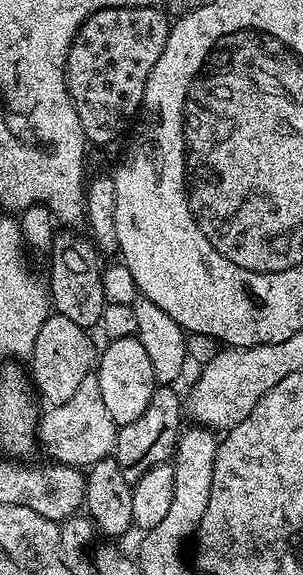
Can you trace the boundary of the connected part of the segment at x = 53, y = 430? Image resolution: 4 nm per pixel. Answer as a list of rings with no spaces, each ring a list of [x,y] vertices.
[[[96,373],[89,374],[83,380],[83,384],[79,384],[75,396],[71,396],[71,400],[67,400],[58,406],[49,406],[48,409],[40,415],[37,423],[36,441],[50,454],[54,463],[62,466],[76,466],[78,468],[88,468],[94,466],[99,460],[110,457],[117,443],[117,432],[119,427],[115,424],[115,420],[111,420],[111,415],[107,413],[107,407],[103,405],[103,395],[99,392],[99,380]]]

